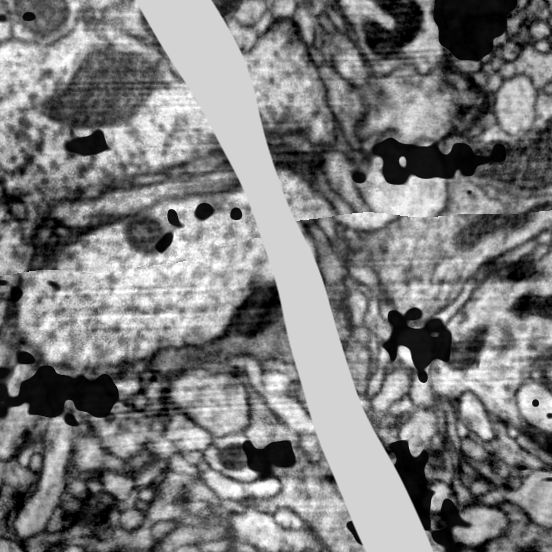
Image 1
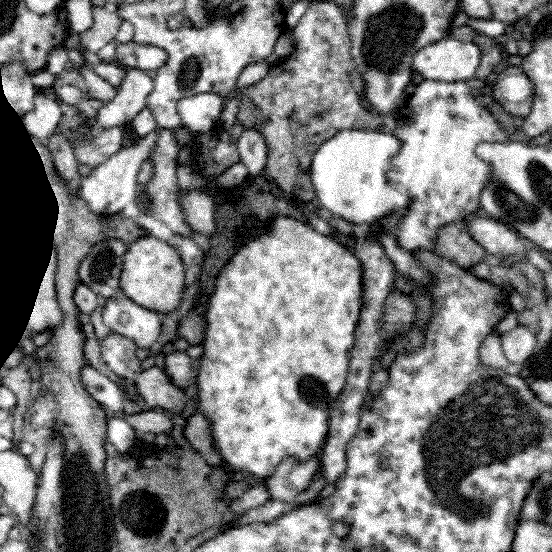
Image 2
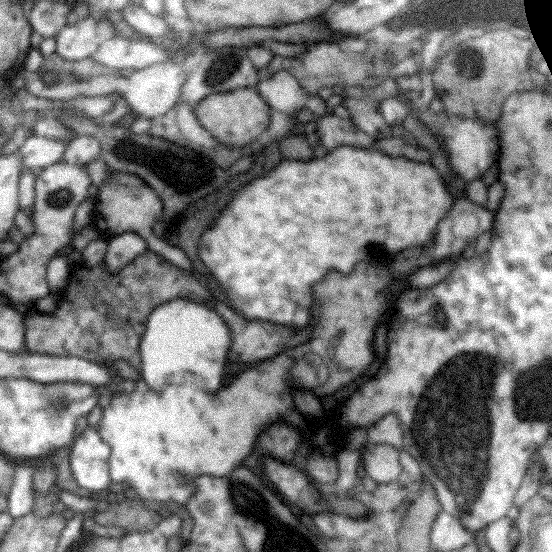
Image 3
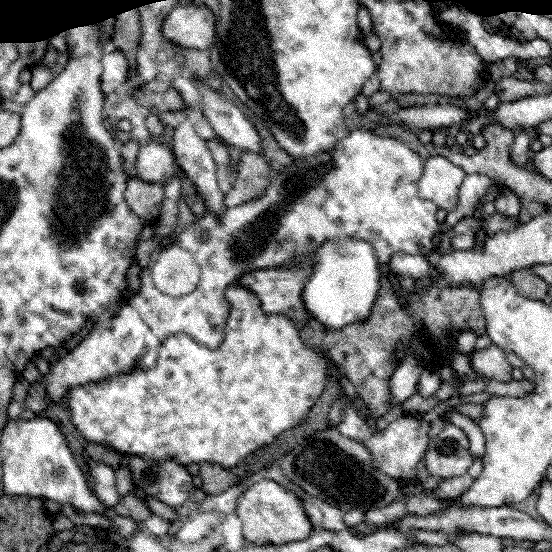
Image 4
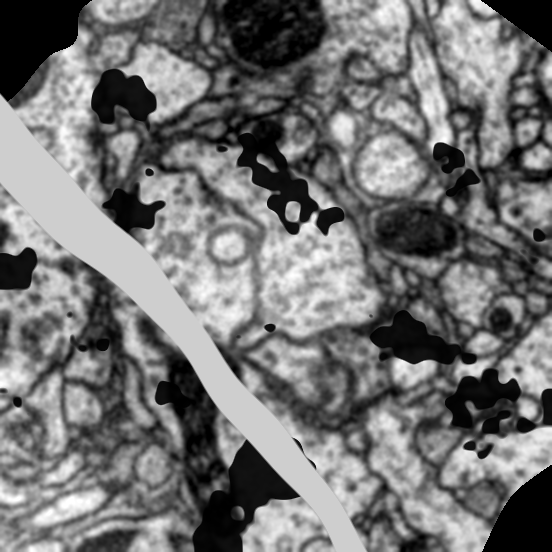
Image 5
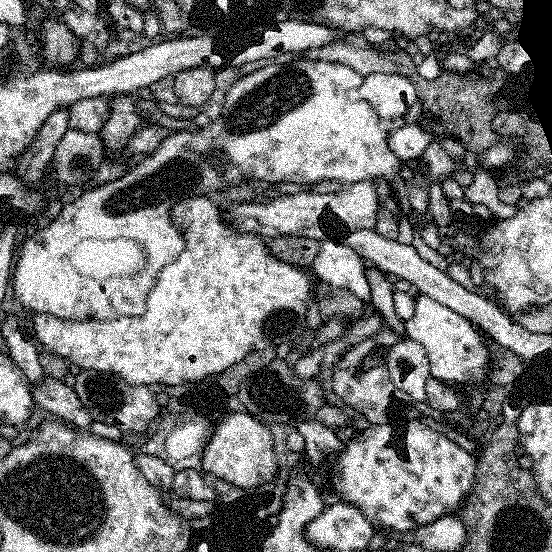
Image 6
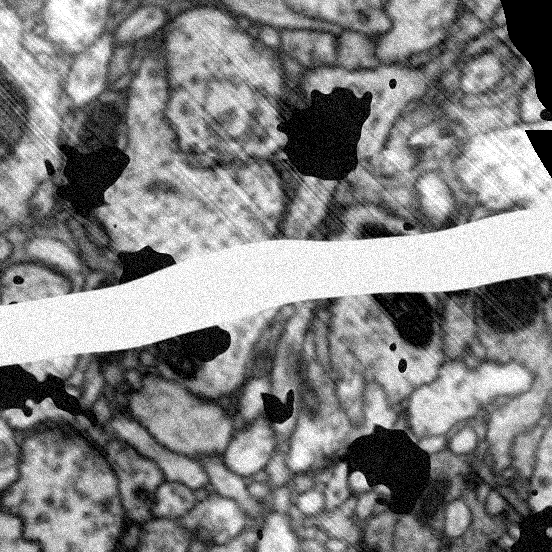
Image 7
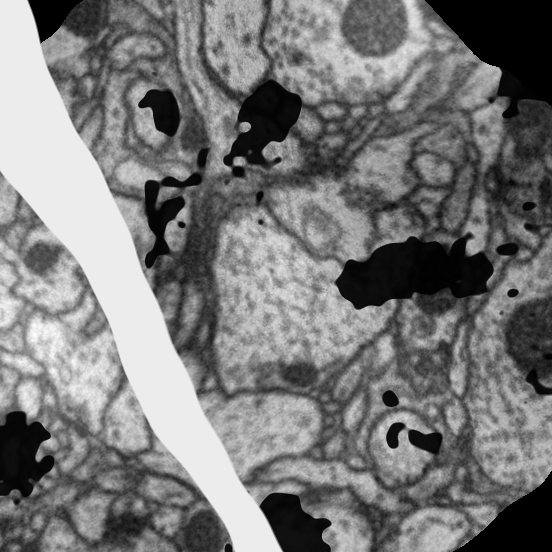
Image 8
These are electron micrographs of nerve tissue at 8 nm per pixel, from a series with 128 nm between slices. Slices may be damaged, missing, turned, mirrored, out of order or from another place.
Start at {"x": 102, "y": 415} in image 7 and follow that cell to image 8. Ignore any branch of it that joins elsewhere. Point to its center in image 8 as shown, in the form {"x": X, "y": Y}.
{"x": 333, "y": 447}

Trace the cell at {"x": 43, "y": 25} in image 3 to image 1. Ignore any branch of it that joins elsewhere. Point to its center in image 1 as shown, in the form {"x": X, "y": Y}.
{"x": 477, "y": 524}

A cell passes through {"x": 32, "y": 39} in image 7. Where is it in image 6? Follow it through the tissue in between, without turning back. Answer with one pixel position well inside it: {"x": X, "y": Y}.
{"x": 0, "y": 447}

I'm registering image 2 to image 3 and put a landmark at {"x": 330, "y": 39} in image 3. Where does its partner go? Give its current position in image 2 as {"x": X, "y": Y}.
{"x": 91, "y": 379}

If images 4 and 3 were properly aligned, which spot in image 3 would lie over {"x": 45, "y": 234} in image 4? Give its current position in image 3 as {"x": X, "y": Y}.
{"x": 484, "y": 374}

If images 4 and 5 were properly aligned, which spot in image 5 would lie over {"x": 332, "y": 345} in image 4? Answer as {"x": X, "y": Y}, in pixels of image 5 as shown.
{"x": 357, "y": 332}

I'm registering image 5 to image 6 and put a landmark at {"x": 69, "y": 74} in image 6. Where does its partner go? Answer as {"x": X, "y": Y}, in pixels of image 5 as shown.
{"x": 37, "y": 412}

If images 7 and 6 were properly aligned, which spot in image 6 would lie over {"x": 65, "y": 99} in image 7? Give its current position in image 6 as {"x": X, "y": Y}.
{"x": 61, "y": 415}

